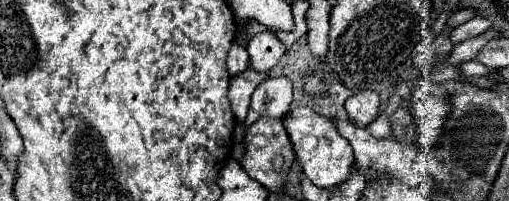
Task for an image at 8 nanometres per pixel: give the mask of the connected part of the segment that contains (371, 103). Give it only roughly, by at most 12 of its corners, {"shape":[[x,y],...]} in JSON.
{"shape":[[360,90],[344,102],[348,118],[366,128],[378,114],[380,96]]}

